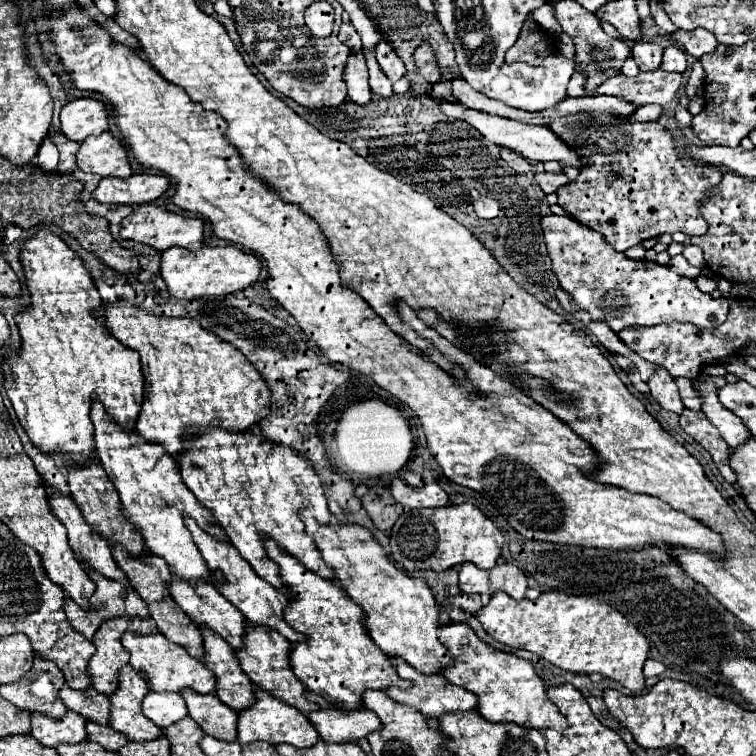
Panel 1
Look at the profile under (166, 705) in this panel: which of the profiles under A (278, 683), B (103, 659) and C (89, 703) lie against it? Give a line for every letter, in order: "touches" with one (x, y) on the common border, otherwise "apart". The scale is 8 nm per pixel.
A: apart
B: apart
C: apart

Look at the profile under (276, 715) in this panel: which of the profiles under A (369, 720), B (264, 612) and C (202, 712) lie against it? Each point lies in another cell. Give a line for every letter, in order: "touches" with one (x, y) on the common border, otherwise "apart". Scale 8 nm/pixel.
A: touches (314, 726)
B: apart
C: touches (237, 726)

